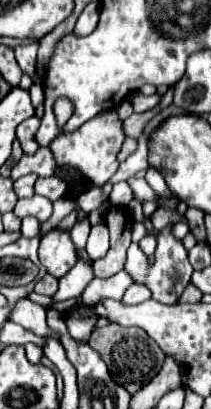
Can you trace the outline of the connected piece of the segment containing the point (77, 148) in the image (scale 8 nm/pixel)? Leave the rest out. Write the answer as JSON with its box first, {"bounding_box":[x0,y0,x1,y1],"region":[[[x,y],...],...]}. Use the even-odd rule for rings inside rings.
{"bounding_box":[50,110,124,186],"region":[[[104,110],[102,114],[94,116],[90,122],[86,122],[84,126],[80,126],[74,134],[60,134],[50,144],[50,150],[54,152],[54,158],[56,158],[58,166],[76,168],[92,184],[103,186],[118,169],[117,155],[120,152],[122,142],[124,142],[122,120],[118,118],[116,110]],[[104,168],[110,168],[110,170],[104,170]]]}

